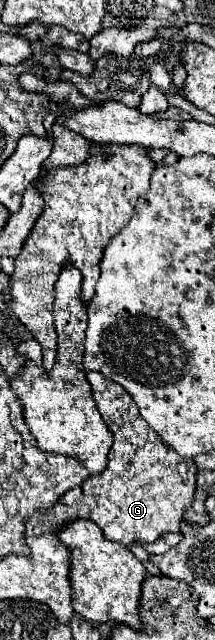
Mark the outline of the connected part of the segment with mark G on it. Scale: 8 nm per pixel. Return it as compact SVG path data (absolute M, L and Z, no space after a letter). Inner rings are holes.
M98 371L88 373L86 377L90 381L96 407L114 437L108 453L108 465L100 475L88 477L80 487L66 491L66 495L62 495L48 511L34 511L24 523L26 535L34 537L40 533L56 533L56 529L62 529L74 519L94 521L108 541L122 545L152 543L166 531L178 533L180 519L184 519L184 511L190 507L196 489L198 467L194 459L184 459L172 451L172 447L168 447L156 431L140 419L136 403L118 383L112 383L112 379Z

